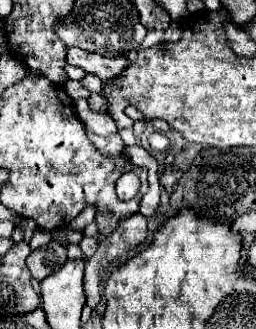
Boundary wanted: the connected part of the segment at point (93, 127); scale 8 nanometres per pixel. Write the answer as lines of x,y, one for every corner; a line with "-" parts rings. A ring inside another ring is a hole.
86,99
76,101
76,103
73,104
73,107
76,107
76,115
82,119
84,127
86,127
90,133
96,133
96,135
108,135
108,129
116,129
112,117
90,111

